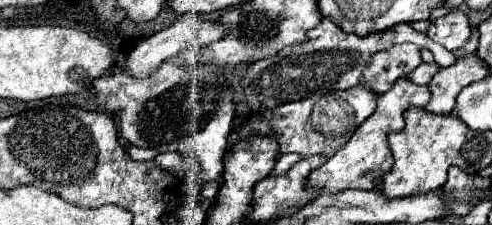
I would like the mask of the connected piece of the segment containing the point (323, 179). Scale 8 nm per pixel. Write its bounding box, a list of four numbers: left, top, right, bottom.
[309,78,431,194]

